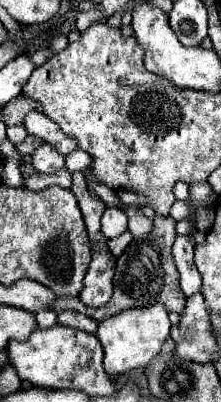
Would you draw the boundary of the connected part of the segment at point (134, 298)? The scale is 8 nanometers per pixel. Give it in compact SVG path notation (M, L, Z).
M155 216L153 232L147 234L143 240L133 240L127 246L127 252L123 252L123 256L117 258L117 266L115 266L115 292L111 296L111 300L105 304L105 308L91 310L81 300L57 298L53 302L53 310L55 312L77 310L77 312L83 312L83 314L91 314L97 322L101 322L105 318L111 318L111 316L123 312L123 310L153 304L153 298L157 300L157 282L159 282L161 284L159 286L159 302L165 304L165 308L169 312L183 314L187 296L183 296L183 292L179 288L179 272L177 272L177 266L175 266L173 254L171 254L171 246L175 242L175 236L177 236L175 220L173 218L159 218L159 216Z

